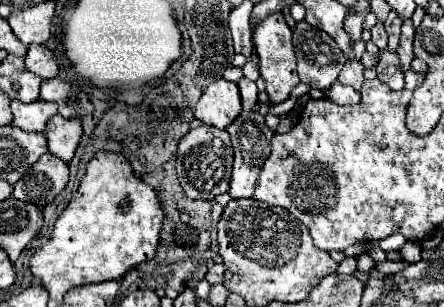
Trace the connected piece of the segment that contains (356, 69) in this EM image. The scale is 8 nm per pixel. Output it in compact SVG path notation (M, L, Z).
M349 60L345 66L343 66L343 70L341 70L341 74L339 74L339 82L341 84L349 84L349 86L353 86L355 90L361 90L361 86L363 86L363 72L365 72L365 68L363 68L363 64L359 62L359 60Z

